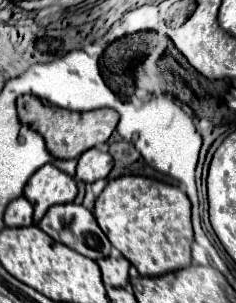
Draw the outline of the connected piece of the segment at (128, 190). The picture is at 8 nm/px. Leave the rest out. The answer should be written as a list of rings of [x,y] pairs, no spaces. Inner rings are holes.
[[[119,176],[107,182],[93,214],[109,242],[141,276],[161,276],[191,264],[191,202],[181,188],[145,176]]]

